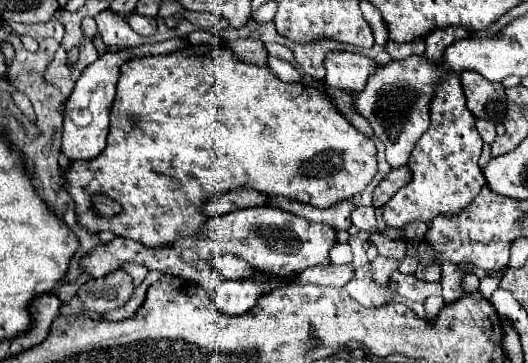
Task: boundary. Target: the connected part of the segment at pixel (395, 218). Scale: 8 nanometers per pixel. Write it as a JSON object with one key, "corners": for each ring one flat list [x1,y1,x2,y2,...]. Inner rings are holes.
{"corners":[[446,76,446,80,434,88,428,132,420,136,408,160,412,180,384,204,382,218,388,226,400,228,412,220,430,222,442,214,458,214,474,200,474,196,478,196,486,184,478,166,484,142,478,136,474,122,476,118,466,108,466,98,458,76]]}

